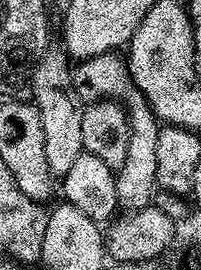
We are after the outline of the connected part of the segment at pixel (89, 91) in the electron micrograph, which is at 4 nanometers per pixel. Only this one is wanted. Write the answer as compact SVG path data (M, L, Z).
M118 52L97 55L93 59L78 62L72 68L71 78L80 102L118 101L125 106L131 118L129 151L125 154L125 163L121 163L115 173L119 209L130 211L152 204L157 192L157 135L161 125L156 121L155 114L151 112L141 91L133 83L126 60Z

